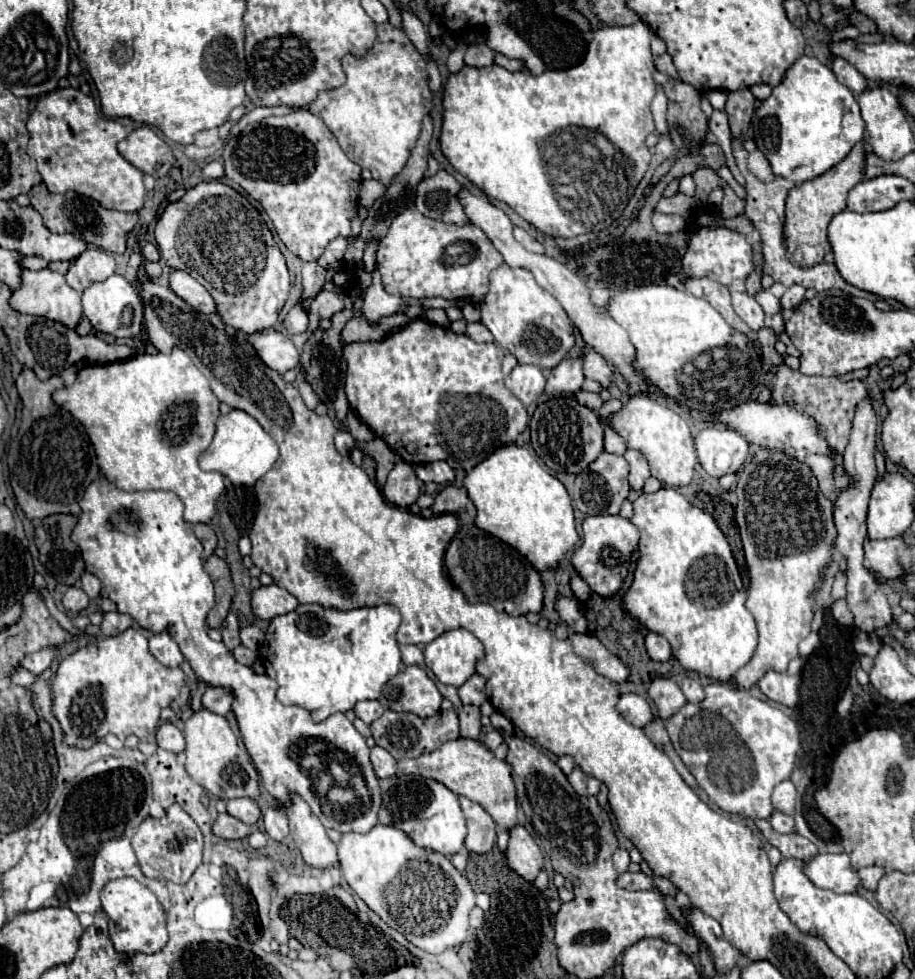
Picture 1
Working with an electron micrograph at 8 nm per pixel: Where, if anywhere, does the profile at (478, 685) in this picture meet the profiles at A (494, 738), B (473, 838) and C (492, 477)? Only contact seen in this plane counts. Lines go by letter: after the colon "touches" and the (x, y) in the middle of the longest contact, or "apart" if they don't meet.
A: apart
B: apart
C: apart

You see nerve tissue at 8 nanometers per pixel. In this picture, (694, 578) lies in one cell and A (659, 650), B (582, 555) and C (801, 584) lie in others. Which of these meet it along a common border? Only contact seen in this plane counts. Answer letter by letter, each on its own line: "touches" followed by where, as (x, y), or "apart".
A: touches (666, 640)
B: touches (638, 532)
C: touches (756, 645)

